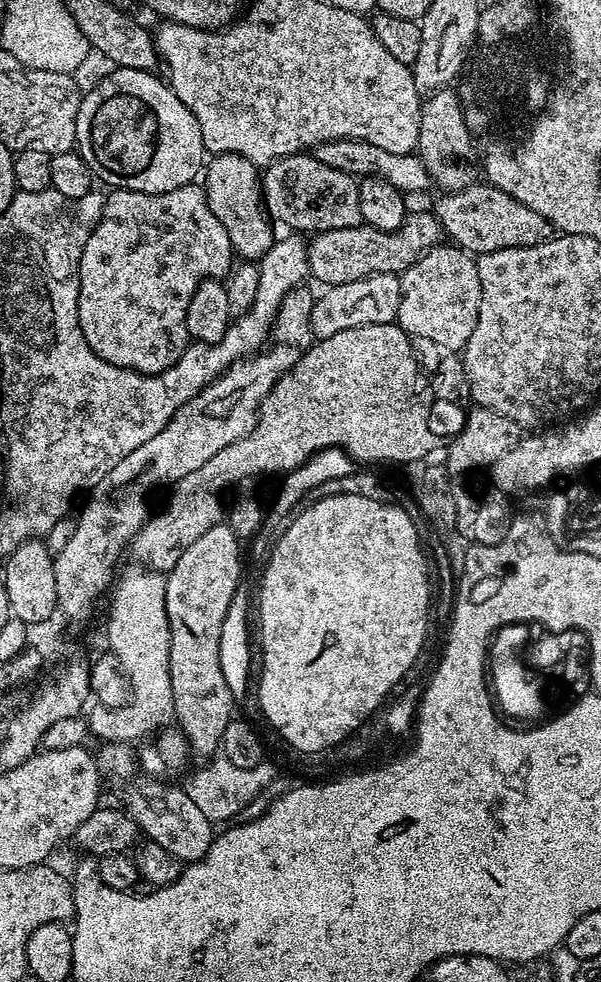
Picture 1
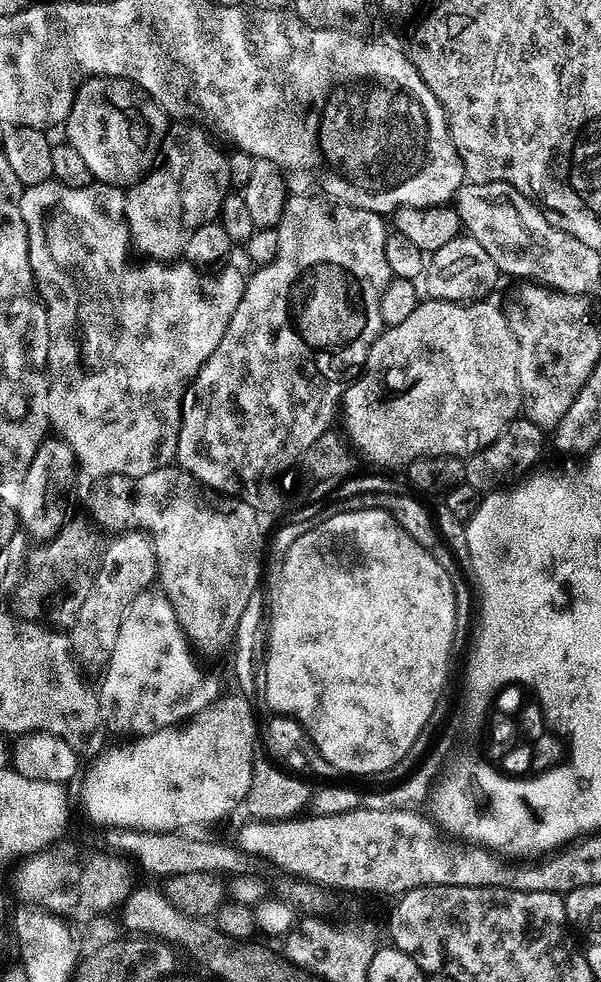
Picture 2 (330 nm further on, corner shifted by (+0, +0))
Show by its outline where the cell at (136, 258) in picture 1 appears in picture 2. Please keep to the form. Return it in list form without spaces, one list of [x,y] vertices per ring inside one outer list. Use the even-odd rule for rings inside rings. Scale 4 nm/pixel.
[[[196,122],[173,123],[158,163],[124,193],[128,235],[135,251],[137,248],[145,252],[152,259],[149,261],[172,262],[183,257],[194,230],[219,217],[222,202],[230,191],[232,168],[211,135],[207,127]]]

